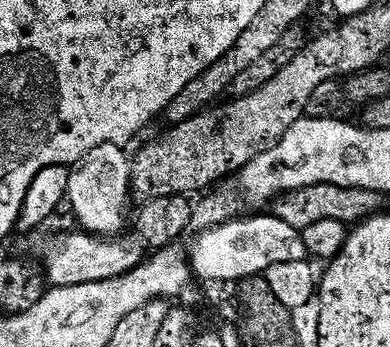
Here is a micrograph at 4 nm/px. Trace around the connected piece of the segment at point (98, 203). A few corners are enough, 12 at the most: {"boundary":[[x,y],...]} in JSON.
{"boundary":[[95,146],[69,176],[67,205],[92,236],[125,229],[132,167]]}

